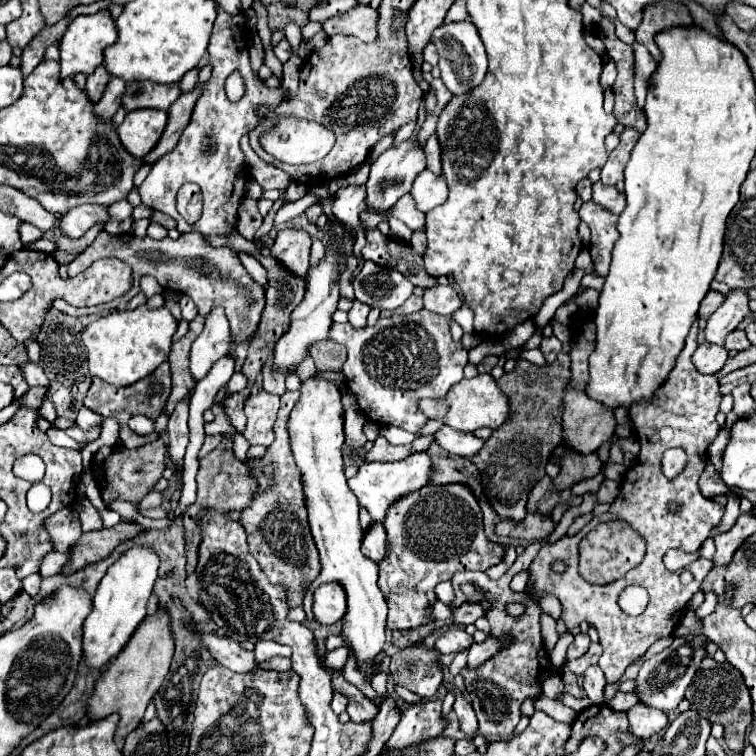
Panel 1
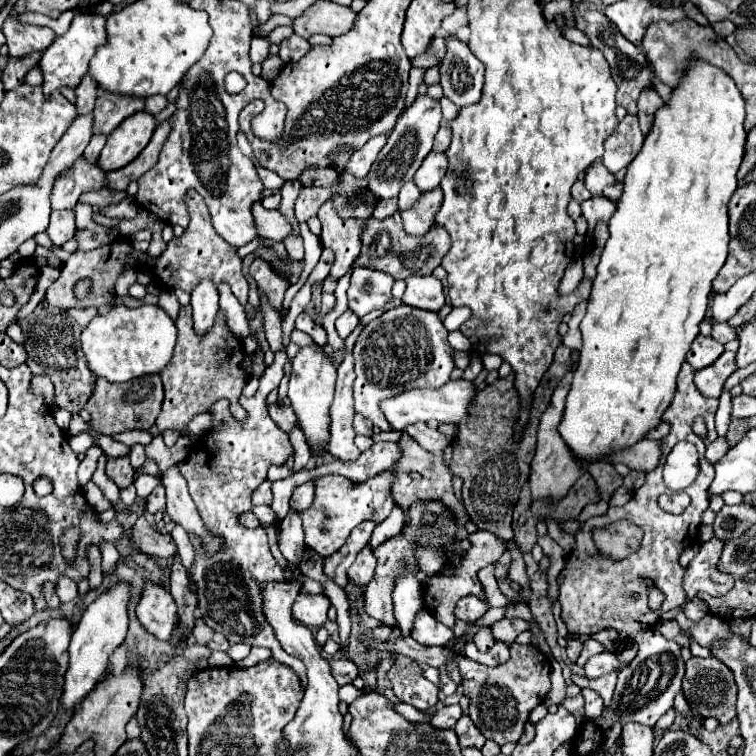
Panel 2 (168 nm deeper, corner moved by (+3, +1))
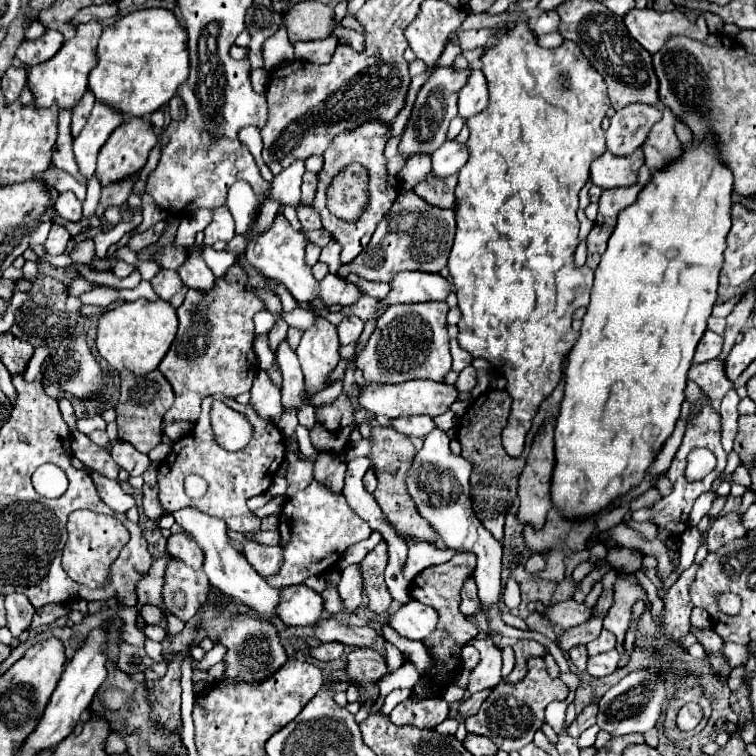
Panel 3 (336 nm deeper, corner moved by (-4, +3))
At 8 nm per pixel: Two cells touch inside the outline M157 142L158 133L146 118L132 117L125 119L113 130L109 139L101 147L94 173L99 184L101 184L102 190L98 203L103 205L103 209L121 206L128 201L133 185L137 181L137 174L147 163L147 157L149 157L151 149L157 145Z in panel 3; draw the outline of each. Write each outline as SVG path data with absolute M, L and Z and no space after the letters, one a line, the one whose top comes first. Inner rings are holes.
M132 117L120 123L101 147L96 161L94 176L97 176L101 188L134 177L141 172L148 161L147 157L149 157L151 149L157 145L157 142L158 133L146 118Z
M138 176L126 178L118 183L106 185L102 188L99 196L99 205L103 205L103 209L110 208L111 206L121 206L128 201L128 197L132 193L132 188L137 181Z

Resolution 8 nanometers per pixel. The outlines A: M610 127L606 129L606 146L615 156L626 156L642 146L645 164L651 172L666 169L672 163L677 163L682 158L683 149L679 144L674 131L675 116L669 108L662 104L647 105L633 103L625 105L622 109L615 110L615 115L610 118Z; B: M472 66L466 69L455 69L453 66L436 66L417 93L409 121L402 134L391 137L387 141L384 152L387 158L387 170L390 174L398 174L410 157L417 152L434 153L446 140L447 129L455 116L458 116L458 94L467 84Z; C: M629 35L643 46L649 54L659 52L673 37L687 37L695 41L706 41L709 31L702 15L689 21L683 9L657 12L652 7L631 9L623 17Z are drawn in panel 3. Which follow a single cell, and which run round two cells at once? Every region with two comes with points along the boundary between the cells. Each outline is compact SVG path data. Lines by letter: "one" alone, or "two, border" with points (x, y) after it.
A: two, border (664, 108), (662, 116), (650, 129), (642, 145)
B: two, border (402, 134), (398, 149), (408, 159)
C: one

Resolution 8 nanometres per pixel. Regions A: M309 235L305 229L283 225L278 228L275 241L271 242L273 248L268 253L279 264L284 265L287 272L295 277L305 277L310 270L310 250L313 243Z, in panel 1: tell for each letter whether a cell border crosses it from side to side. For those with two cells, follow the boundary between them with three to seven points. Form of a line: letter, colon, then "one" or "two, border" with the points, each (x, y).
A: one

